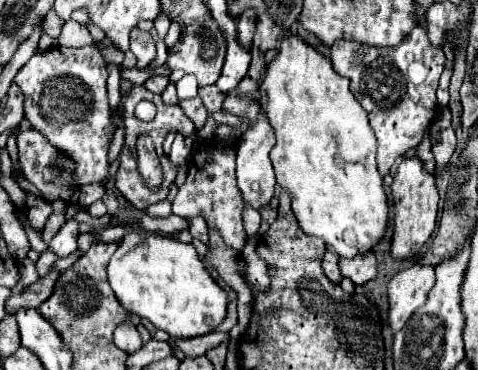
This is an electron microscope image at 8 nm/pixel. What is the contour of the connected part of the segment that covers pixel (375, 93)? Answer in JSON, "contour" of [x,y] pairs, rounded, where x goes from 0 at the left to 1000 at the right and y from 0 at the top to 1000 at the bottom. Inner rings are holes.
{"contour":[[[870,70],[833,124],[803,141],[799,130],[762,124],[741,108],[703,108],[690,124],[690,162],[707,200],[732,211],[736,254],[770,303],[774,341],[791,373],[791,459],[808,476],[824,432],[870,400],[904,341],[916,308],[912,238],[933,151],[921,124],[895,108],[887,70]]]}

